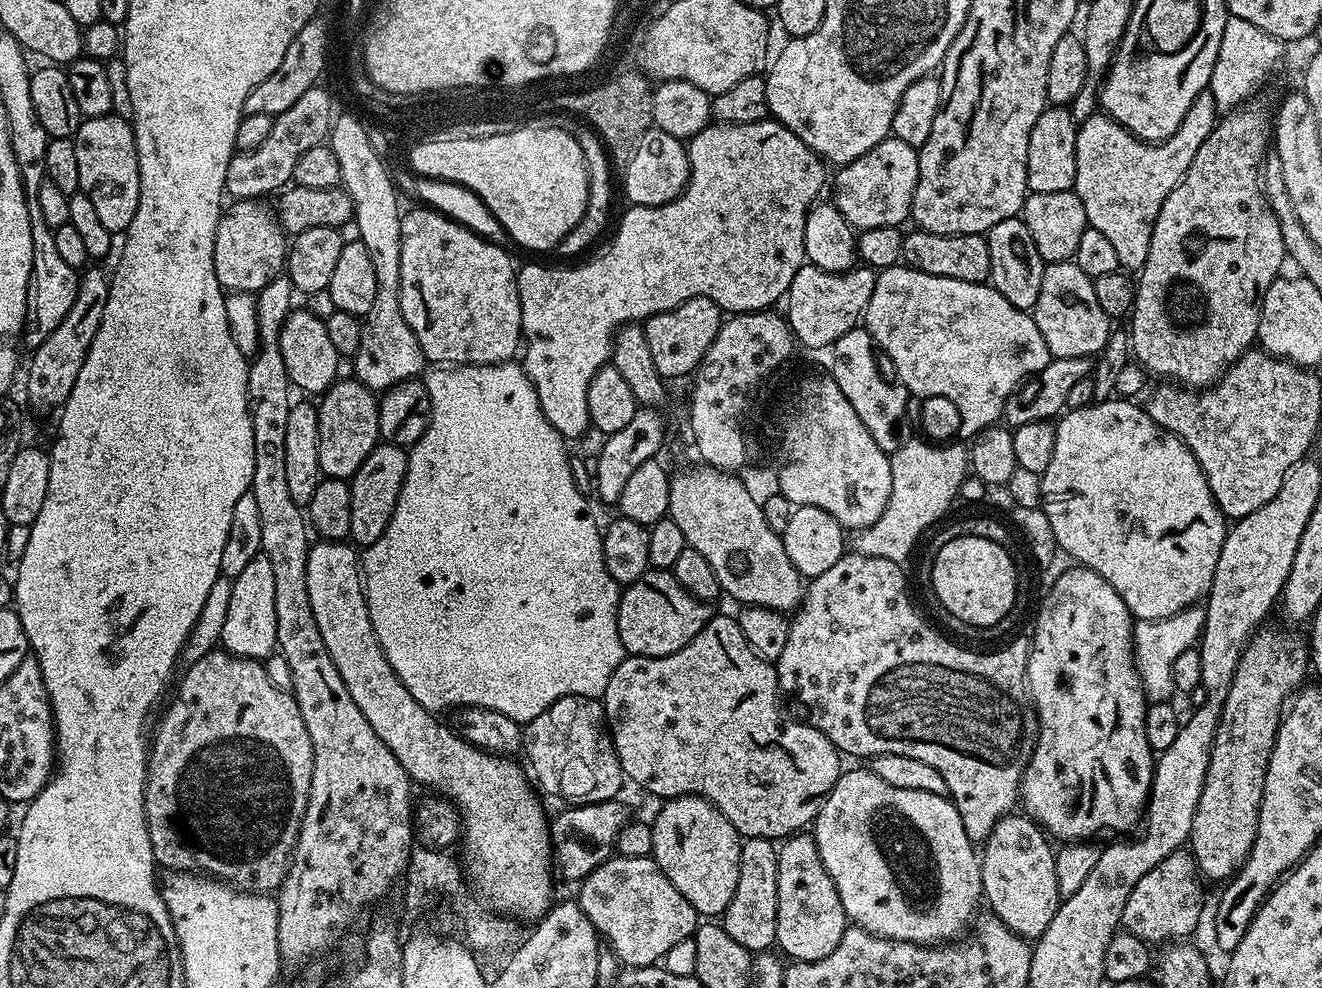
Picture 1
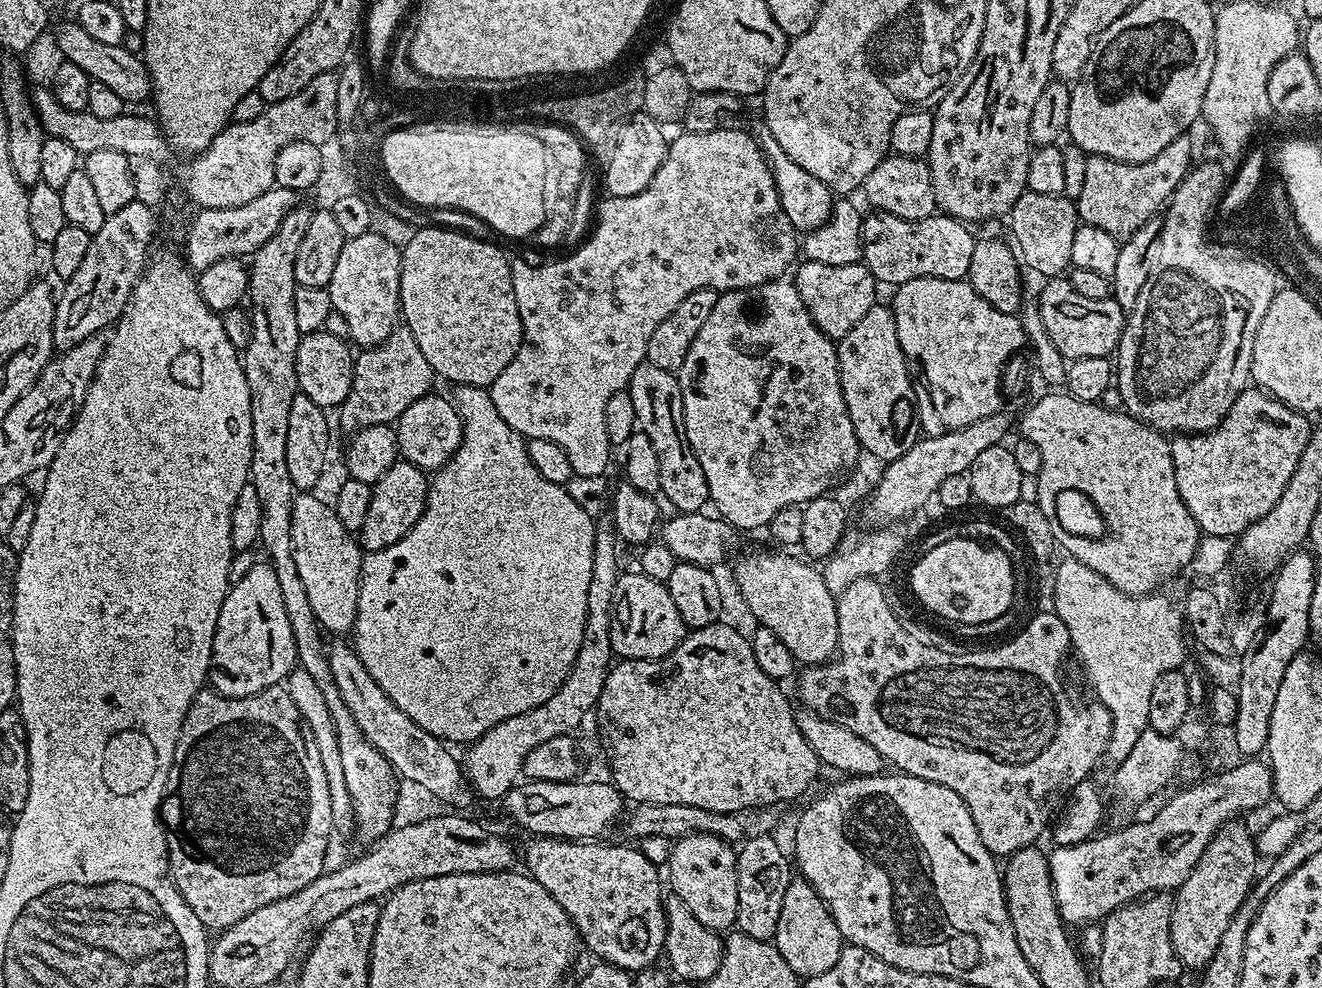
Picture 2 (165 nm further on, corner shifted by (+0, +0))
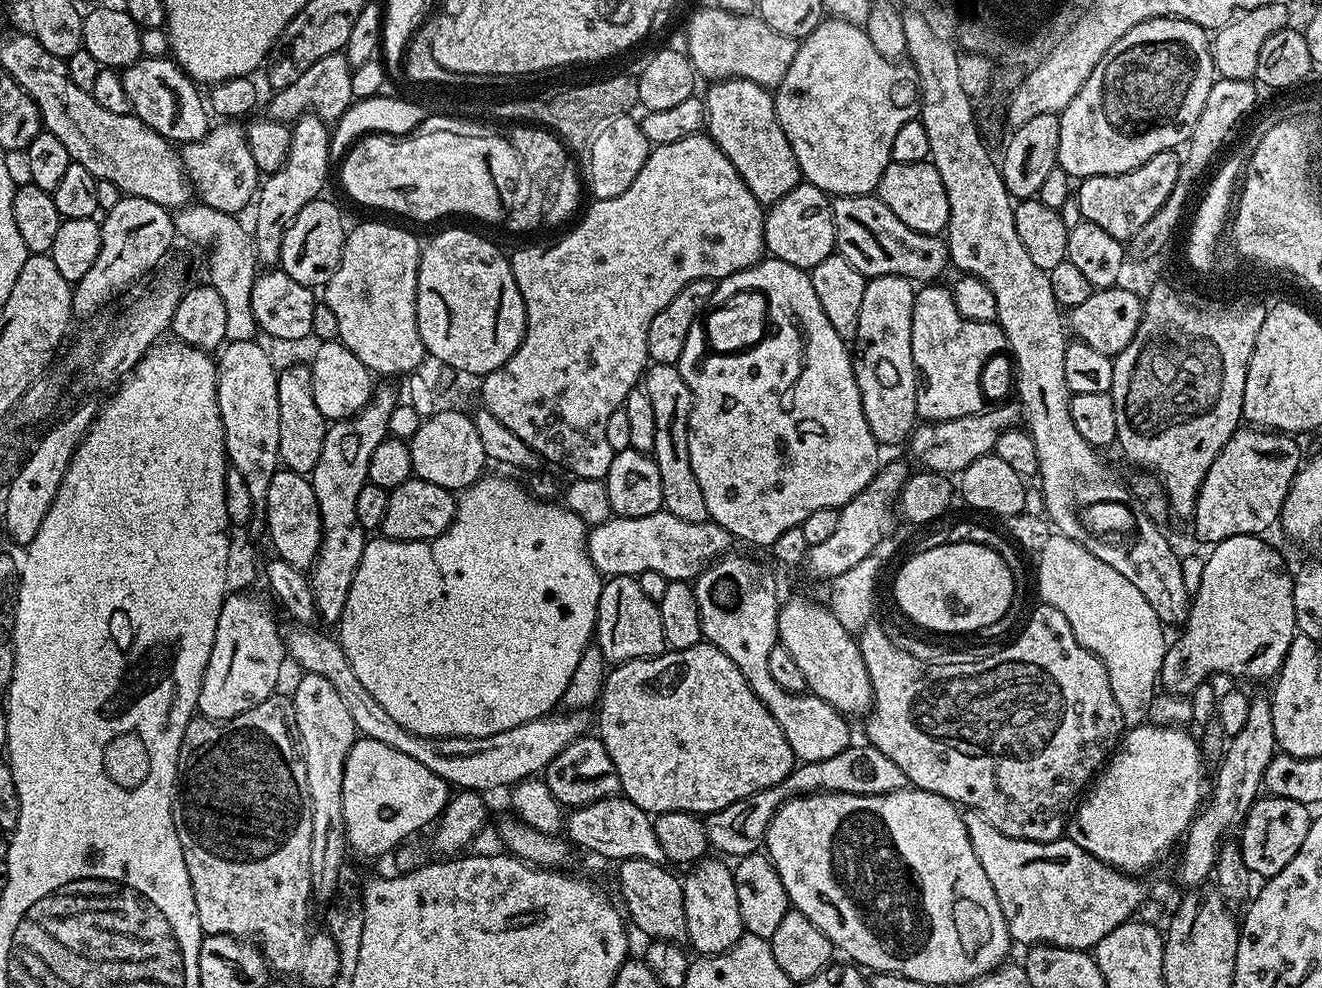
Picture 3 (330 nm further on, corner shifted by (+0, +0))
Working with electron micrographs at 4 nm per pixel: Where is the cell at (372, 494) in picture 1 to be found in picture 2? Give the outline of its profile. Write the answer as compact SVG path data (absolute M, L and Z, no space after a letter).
M397 458L372 485L370 507L366 514L366 522L362 522L362 530L358 534L358 543L365 553L386 550L386 546L394 546L398 538L402 538L422 518L426 498L428 497L429 477L425 469L414 466L403 458Z

